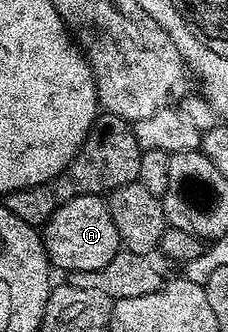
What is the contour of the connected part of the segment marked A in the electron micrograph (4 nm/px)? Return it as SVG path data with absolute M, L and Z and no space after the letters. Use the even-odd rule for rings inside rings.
M100 195L75 197L59 205L59 209L55 209L53 216L45 222L43 238L50 264L62 273L103 269L103 265L122 250L119 229L115 229L115 221L111 221L109 204Z

